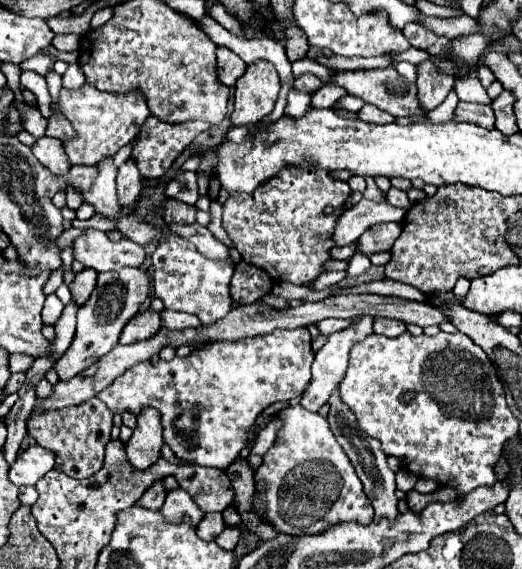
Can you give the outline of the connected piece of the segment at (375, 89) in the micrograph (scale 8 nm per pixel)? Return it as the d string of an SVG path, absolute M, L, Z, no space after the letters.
M394 67L386 69L370 69L370 71L332 71L330 83L340 85L348 91L348 95L356 95L364 99L364 103L372 103L382 111L388 111L394 117L408 117L408 115L424 115L418 105L416 85L408 83L404 77L398 75Z

